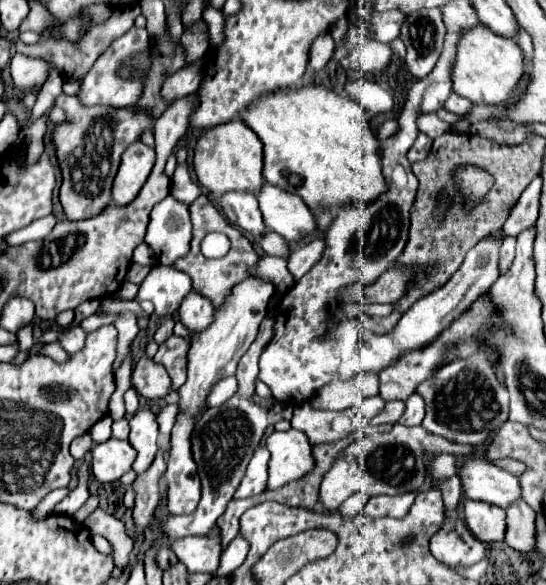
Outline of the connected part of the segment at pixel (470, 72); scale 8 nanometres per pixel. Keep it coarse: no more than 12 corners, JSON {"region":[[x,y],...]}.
{"region":[[478,24],[464,32],[454,92],[504,104],[524,76],[518,44]]}

